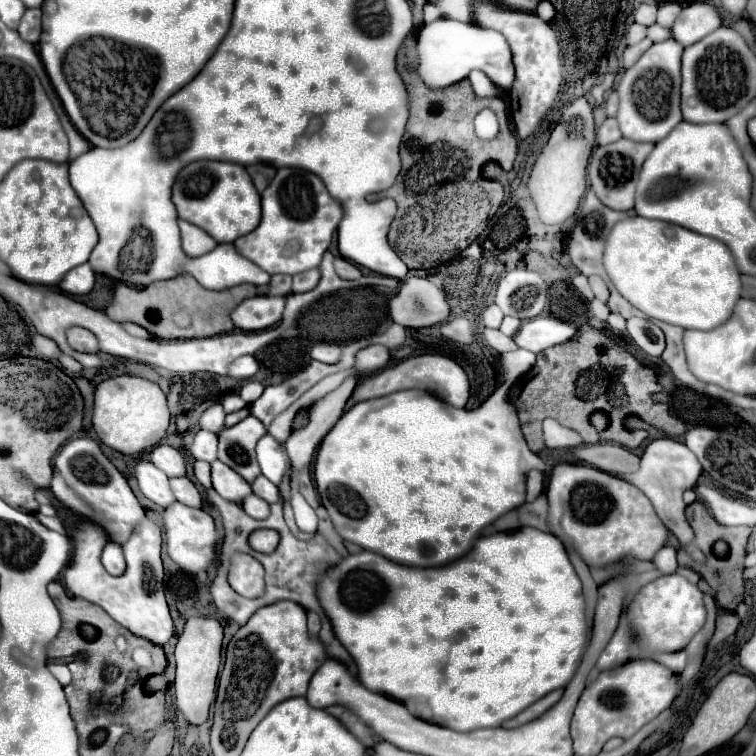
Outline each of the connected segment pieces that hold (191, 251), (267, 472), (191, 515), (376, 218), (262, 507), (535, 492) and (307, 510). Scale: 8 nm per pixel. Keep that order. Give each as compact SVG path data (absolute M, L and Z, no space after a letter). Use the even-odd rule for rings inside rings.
M178 221L178 225L180 225L180 233L182 233L182 249L186 251L186 255L200 257L200 255L206 255L208 251L212 251L218 245L200 227L194 227L186 221Z
M264 435L256 443L256 455L258 455L258 465L262 469L262 475L270 479L274 485L280 485L286 469L290 467L286 451L276 443L272 435Z
M176 501L164 511L164 529L166 529L166 553L180 567L180 571L196 575L200 571L208 571L214 565L218 531L214 519L206 511L186 507Z
M354 203L354 207L346 207L346 215L342 217L340 225L338 225L338 251L344 259L358 263L374 273L386 275L386 277L396 277L396 279L406 279L406 265L402 263L402 259L394 253L394 249L388 245L388 229L390 223L386 223L386 219L390 219L388 215L382 215L382 209L378 211L370 211L370 203ZM384 245L388 245L388 251Z
M248 495L244 501L242 501L242 509L252 517L252 519L266 519L270 515L270 505L258 497L258 495Z
M532 469L528 473L528 497L526 497L526 501L534 501L544 491L544 483L546 483L544 473L538 469Z
M292 487L290 495L292 495L292 509L294 509L294 519L298 529L304 533L315 533L317 531L316 523L318 529L318 522L316 522L318 516L314 513L314 509L306 503L306 499L298 493L296 487Z

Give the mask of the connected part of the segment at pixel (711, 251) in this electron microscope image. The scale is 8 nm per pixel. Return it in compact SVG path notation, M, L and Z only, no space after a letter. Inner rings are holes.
M628 217L614 225L606 239L604 267L616 285L616 289L642 313L652 319L680 325L684 329L710 331L726 323L734 311L734 305L742 297L742 273L730 253L730 249L718 239L694 233L666 221Z

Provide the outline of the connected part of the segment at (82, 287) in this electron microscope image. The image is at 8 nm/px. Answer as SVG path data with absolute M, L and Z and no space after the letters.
M84 263L82 267L74 267L72 271L68 271L58 287L68 295L88 295L94 289L94 283L96 275L90 263Z

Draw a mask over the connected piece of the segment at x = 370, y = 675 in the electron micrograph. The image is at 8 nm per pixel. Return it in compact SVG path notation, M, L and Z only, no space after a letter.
M520 527L518 531L512 531L512 533L496 533L496 535L490 535L490 537L480 537L478 543L474 545L474 549L472 549L466 557L462 557L462 559L458 559L458 561L454 561L454 563L450 563L450 565L446 565L446 567L432 567L432 569L402 567L402 565L390 563L388 559L384 559L384 557L380 557L380 555L374 555L374 553L370 553L370 551L360 551L360 553L356 553L356 555L350 555L350 557L346 557L346 559L342 559L336 567L332 567L330 571L324 573L324 577L322 577L320 585L318 585L318 597L320 597L320 603L322 603L322 607L326 609L326 613L328 613L328 617L330 617L330 623L332 623L332 627L334 627L334 633L336 633L338 641L348 649L348 653L350 653L352 659L356 661L356 665L358 665L358 677L360 677L360 681L362 681L362 685L364 685L366 689L370 689L370 691L374 691L374 693L380 693L380 695L386 695L386 697L390 697L390 699L394 699L394 701L406 703L408 711L410 711L414 717L418 717L418 719L424 719L424 721L434 723L434 725L450 727L450 729L460 731L460 733L468 733L468 731L476 731L476 729L494 729L494 727L502 727L504 721L516 717L518 713L522 713L526 707L530 707L532 703L536 703L536 701L542 699L544 695L548 695L548 693L552 693L552 691L556 691L556 689L566 687L566 685L572 681L572 677L576 675L576 671L578 671L578 667L580 667L580 661L582 661L582 657L584 657L584 653L586 653L586 647L588 647L586 601L584 601L584 595L582 595L582 583L580 583L580 579L578 579L578 575L576 575L576 571L574 571L570 559L568 559L568 553L566 553L564 545L560 543L560 539L554 537L552 533L544 533L544 531L538 531L538 529L532 529L532 527Z

